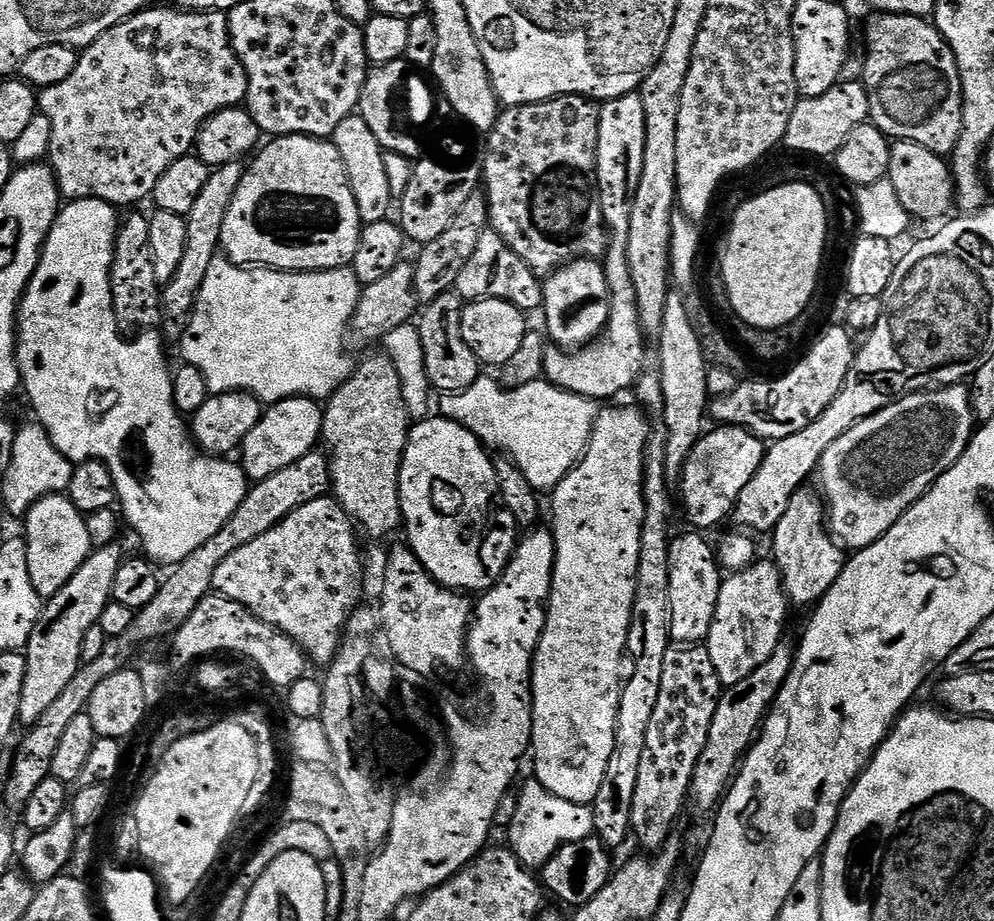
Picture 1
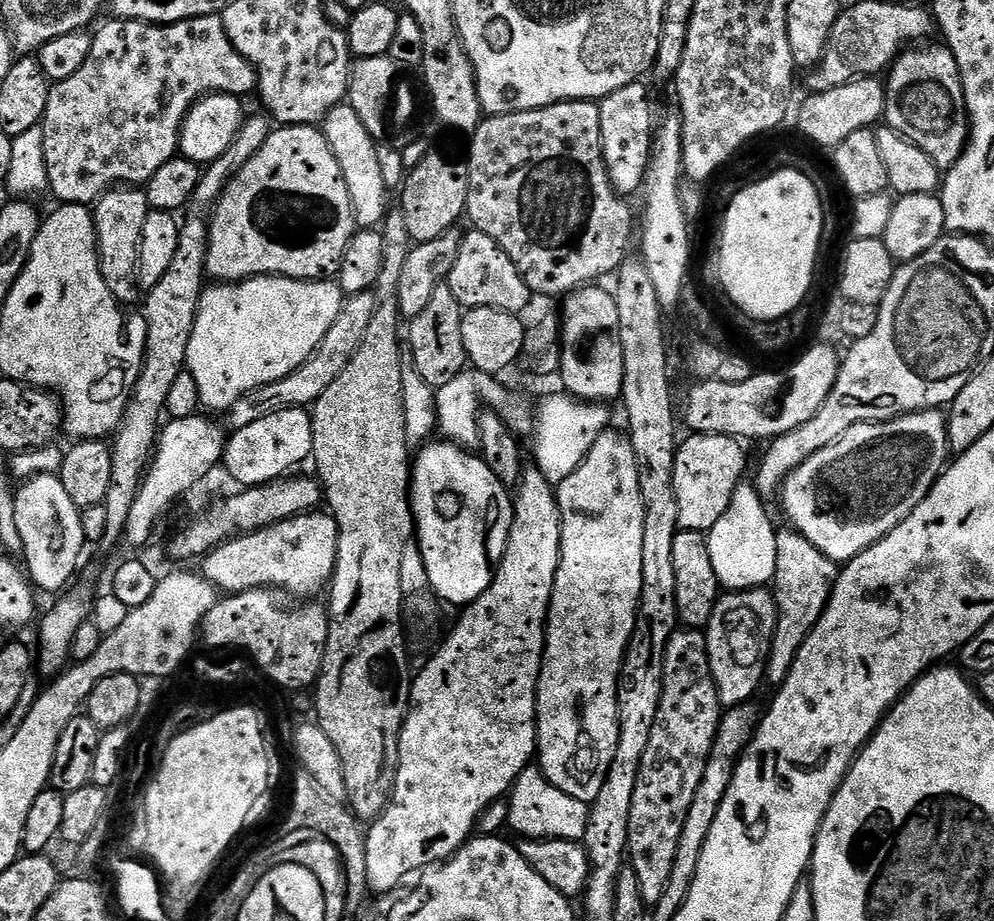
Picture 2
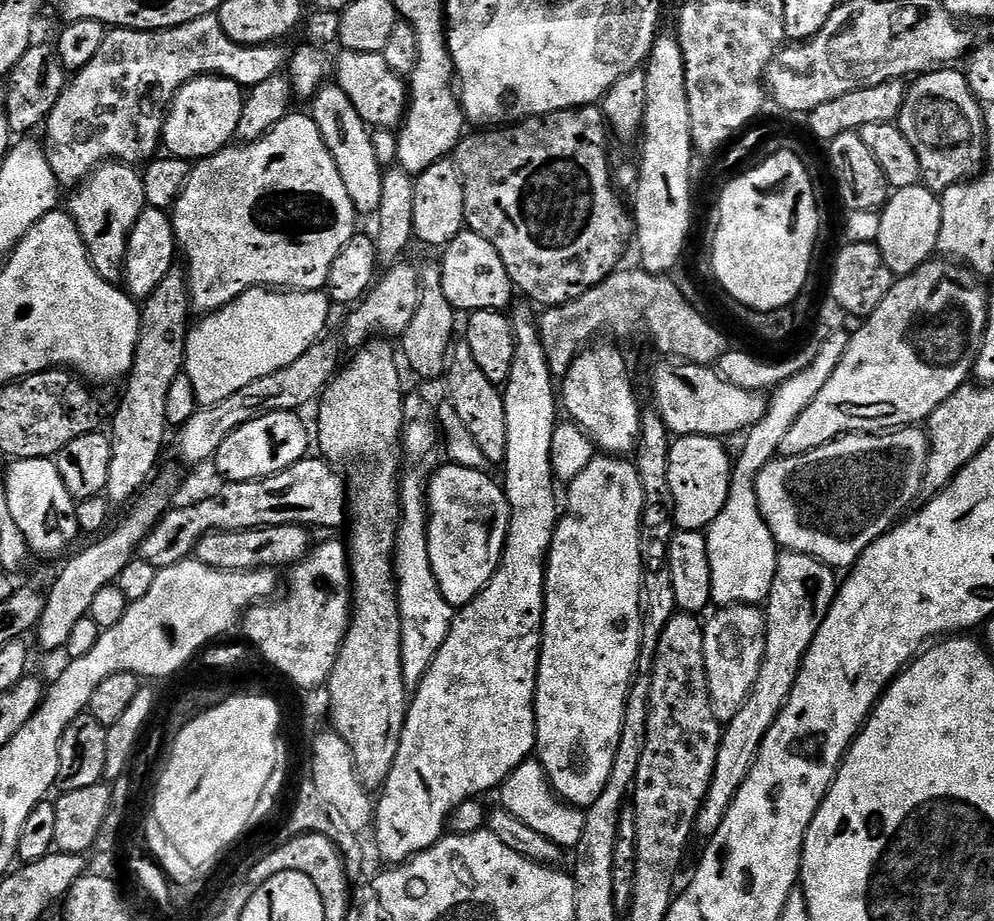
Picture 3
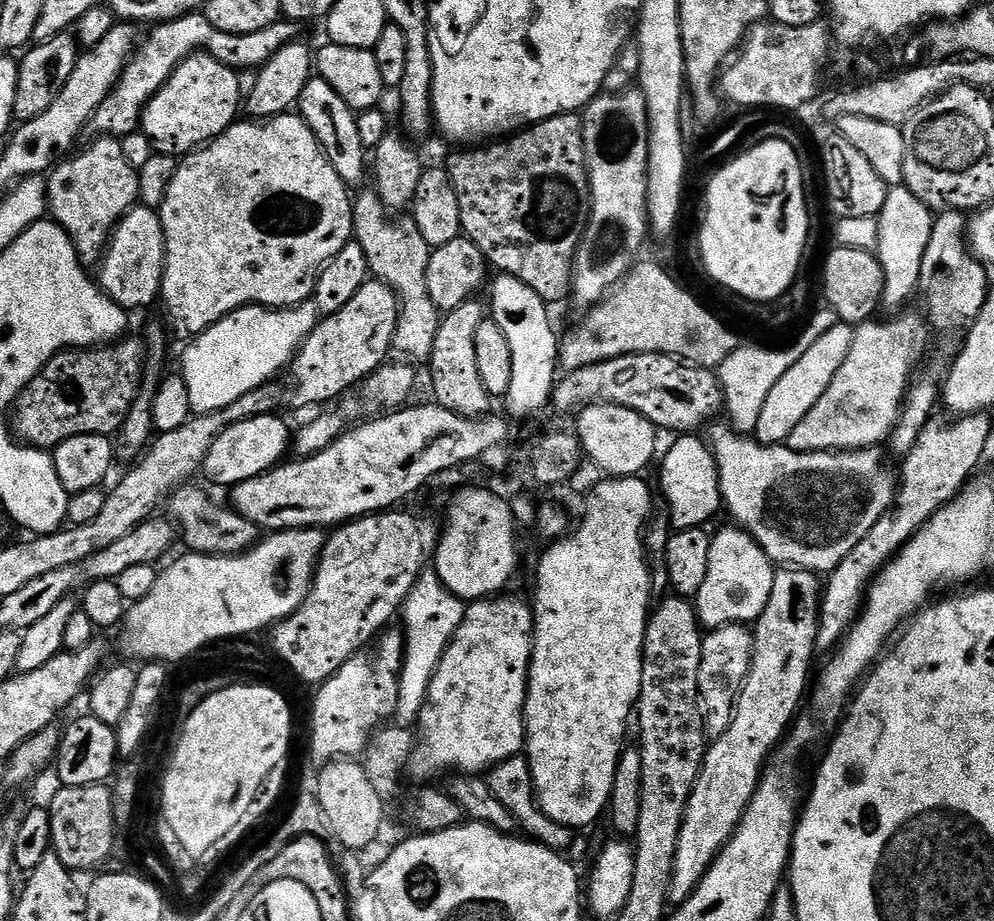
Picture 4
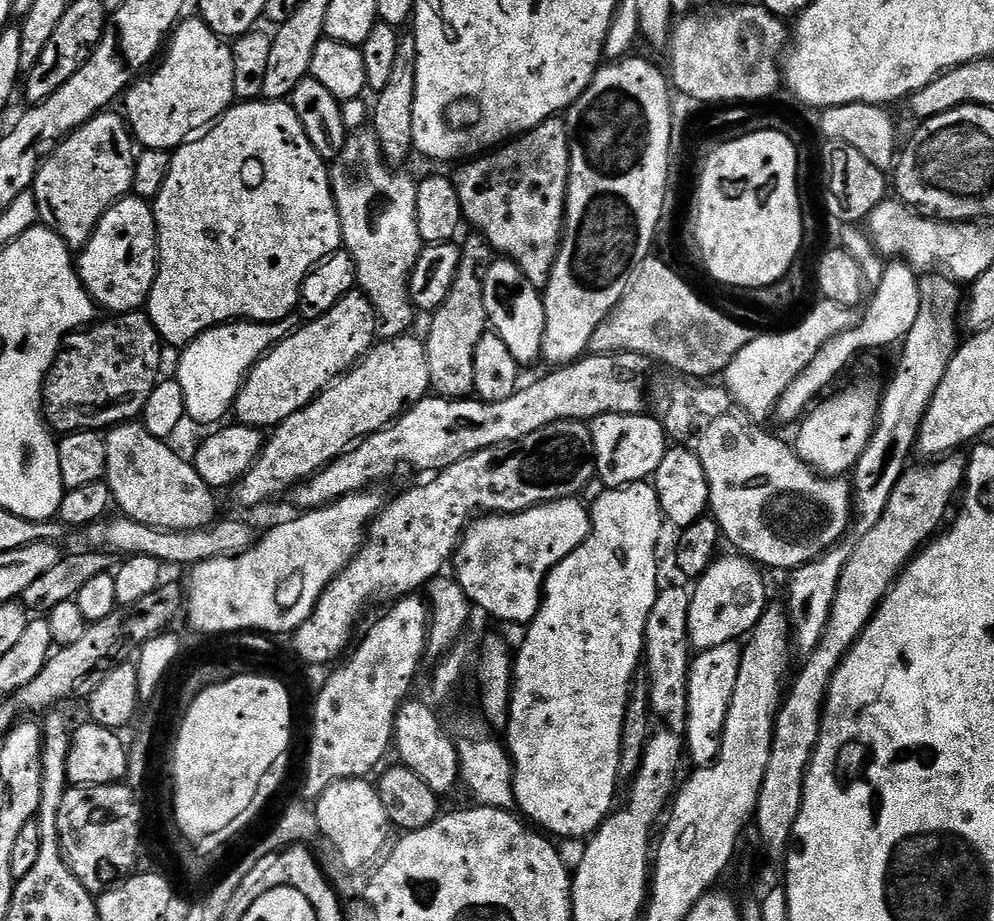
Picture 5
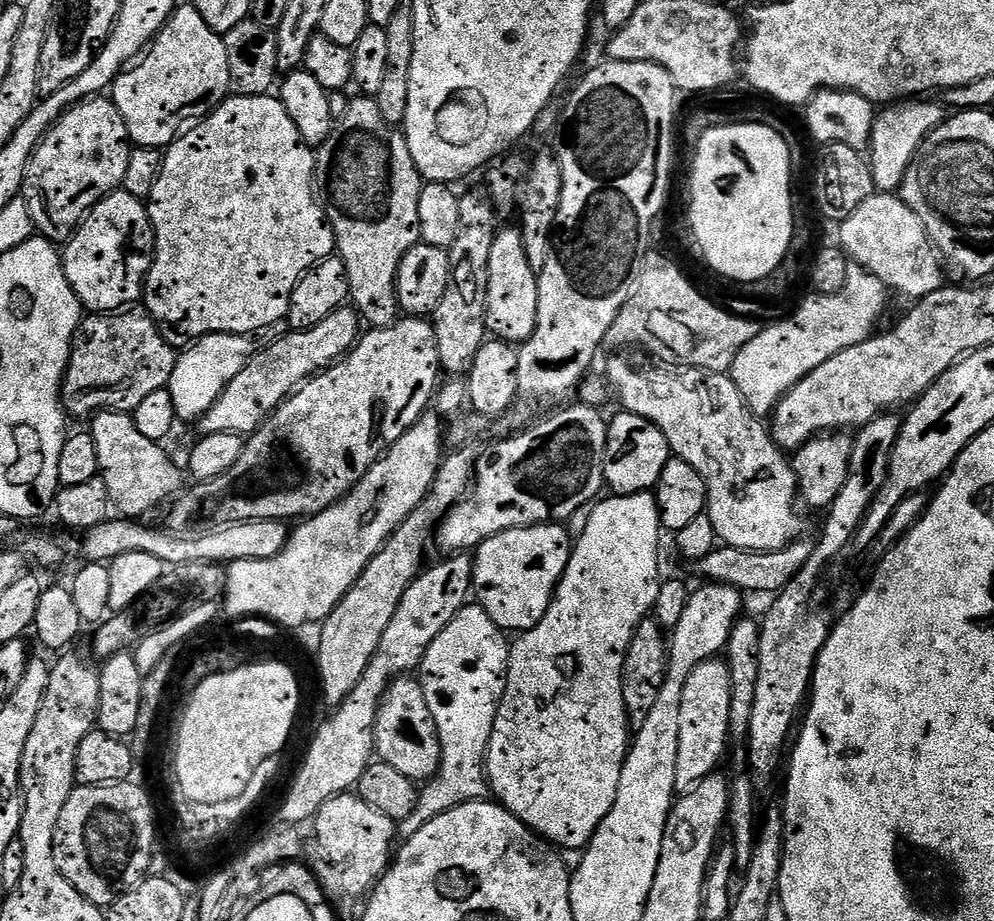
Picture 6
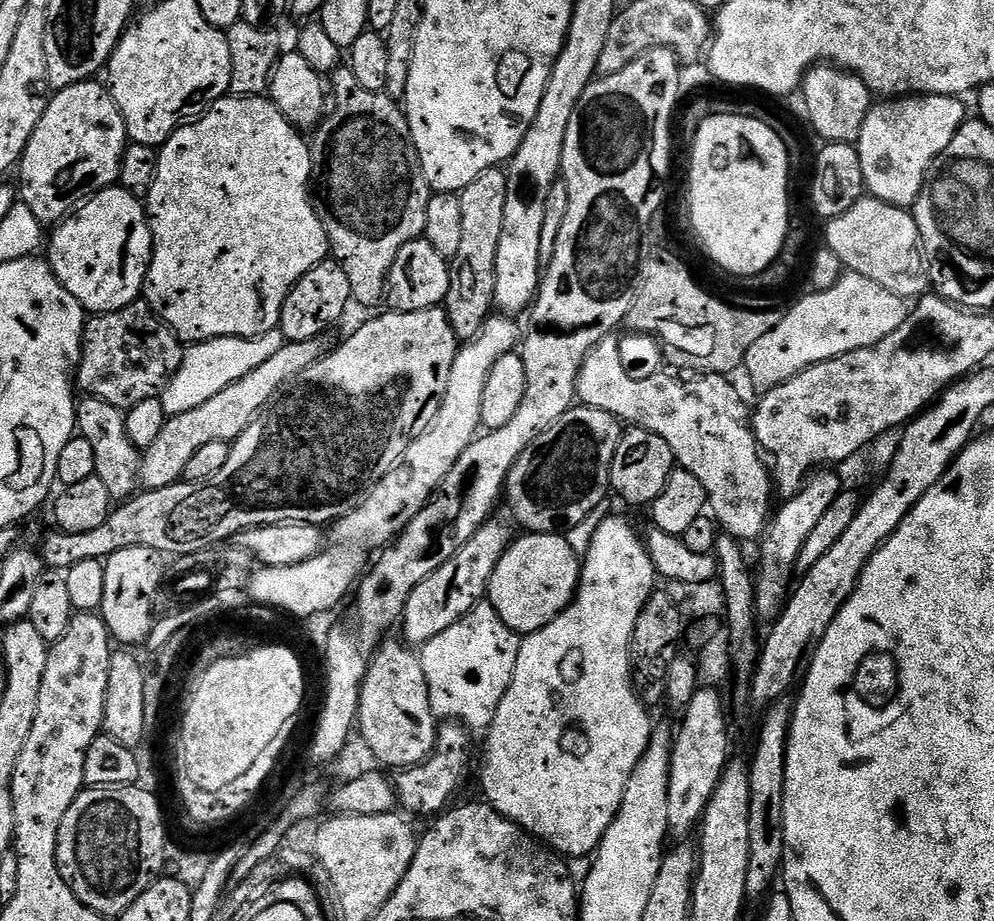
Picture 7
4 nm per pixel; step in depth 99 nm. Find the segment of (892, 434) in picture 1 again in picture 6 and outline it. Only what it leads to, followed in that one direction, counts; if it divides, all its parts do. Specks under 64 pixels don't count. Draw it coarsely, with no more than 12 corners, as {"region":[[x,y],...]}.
{"region":[[612,368],[708,487],[727,547],[805,535],[792,460],[731,375]]}

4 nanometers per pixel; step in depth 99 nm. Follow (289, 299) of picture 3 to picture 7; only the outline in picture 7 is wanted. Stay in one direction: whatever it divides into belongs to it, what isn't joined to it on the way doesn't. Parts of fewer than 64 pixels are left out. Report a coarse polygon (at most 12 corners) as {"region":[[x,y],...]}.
{"region":[[284,335],[191,345],[162,393],[177,416],[258,370]]}

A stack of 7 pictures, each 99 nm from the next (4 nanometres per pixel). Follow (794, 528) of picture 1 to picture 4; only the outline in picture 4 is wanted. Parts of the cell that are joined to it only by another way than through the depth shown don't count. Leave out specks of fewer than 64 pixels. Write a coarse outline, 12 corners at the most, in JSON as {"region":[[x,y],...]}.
{"region":[[781,567],[726,734],[707,745],[668,891],[683,904],[797,719],[822,580]]}

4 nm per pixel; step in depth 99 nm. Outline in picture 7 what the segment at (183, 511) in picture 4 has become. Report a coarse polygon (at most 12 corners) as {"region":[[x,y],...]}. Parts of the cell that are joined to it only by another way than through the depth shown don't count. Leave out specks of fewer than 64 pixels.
{"region":[[97,396],[76,405],[95,475],[113,501],[138,488],[142,452],[125,413]]}

